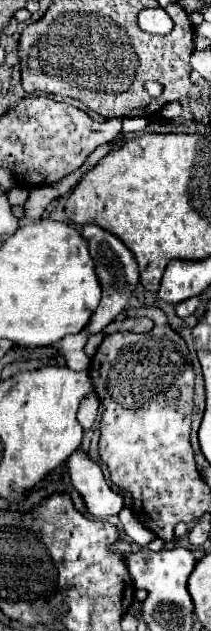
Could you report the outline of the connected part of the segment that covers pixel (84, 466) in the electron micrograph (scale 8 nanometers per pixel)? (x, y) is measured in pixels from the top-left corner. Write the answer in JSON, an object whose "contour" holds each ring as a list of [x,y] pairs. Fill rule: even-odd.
{"contour":[[[76,451],[68,459],[68,469],[72,477],[72,485],[82,495],[88,513],[94,517],[108,517],[118,515],[124,507],[122,495],[112,491],[100,471],[100,467],[82,451]]]}

